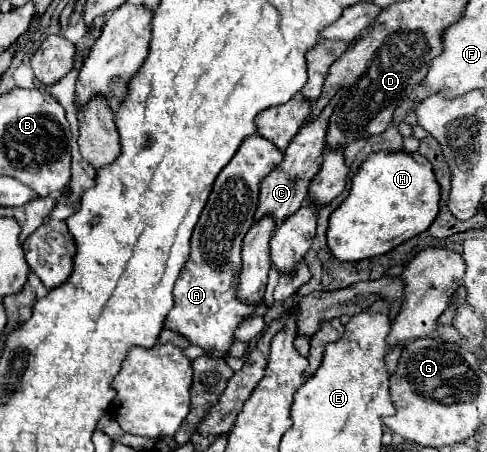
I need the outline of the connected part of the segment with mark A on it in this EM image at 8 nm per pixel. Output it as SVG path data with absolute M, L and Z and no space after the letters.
M253 134L241 142L235 158L217 176L213 192L201 212L201 220L193 232L191 256L185 262L173 290L175 306L165 318L165 328L183 334L191 344L207 348L213 358L229 352L237 324L253 314L253 306L245 306L235 298L237 276L241 270L241 244L253 224L257 210L259 184L283 160L283 152L271 140Z

